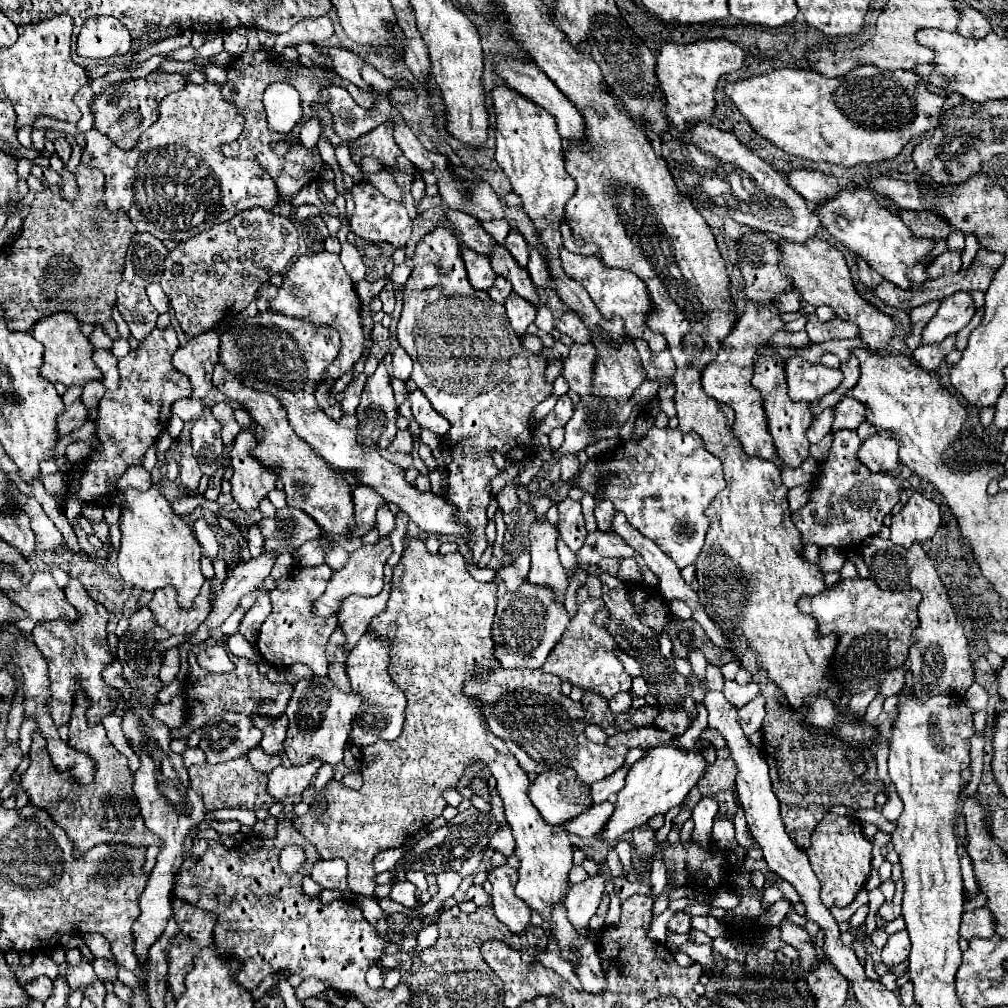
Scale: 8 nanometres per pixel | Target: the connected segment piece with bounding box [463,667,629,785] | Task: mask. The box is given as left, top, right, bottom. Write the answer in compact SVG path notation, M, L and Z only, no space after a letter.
M491 667L485 675L477 675L469 681L463 683L463 693L471 699L477 699L483 707L483 715L491 731L499 735L501 739L507 741L507 749L515 755L519 761L521 769L527 773L539 773L539 771L565 771L567 767L577 771L577 777L591 785L595 781L601 781L615 773L619 767L625 765L625 755L629 751L627 745L617 745L617 747L607 747L607 745L597 745L587 741L583 729L585 729L585 713L581 703L571 701L569 697L561 695L561 679L545 673L541 669L501 669L501 667Z

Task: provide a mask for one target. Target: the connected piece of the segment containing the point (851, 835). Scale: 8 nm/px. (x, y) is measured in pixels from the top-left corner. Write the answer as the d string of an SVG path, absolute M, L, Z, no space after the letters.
M827 813L811 835L811 847L805 849L815 875L821 881L821 901L825 907L847 907L871 873L871 841L863 835L861 821Z

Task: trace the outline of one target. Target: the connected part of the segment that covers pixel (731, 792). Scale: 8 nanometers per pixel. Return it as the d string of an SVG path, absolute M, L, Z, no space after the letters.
M727 747L717 749L717 761L707 767L703 779L699 781L699 791L703 797L713 795L719 801L719 811L733 817L737 813L735 803L735 763L731 763L731 753Z

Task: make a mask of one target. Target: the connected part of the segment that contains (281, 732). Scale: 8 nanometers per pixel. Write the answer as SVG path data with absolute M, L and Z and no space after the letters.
M255 715L253 719L255 727L259 727L263 731L263 739L259 743L259 747L267 753L267 755L277 755L283 751L283 741L285 741L285 733L287 733L287 717L279 717L279 719L259 719L259 715Z

